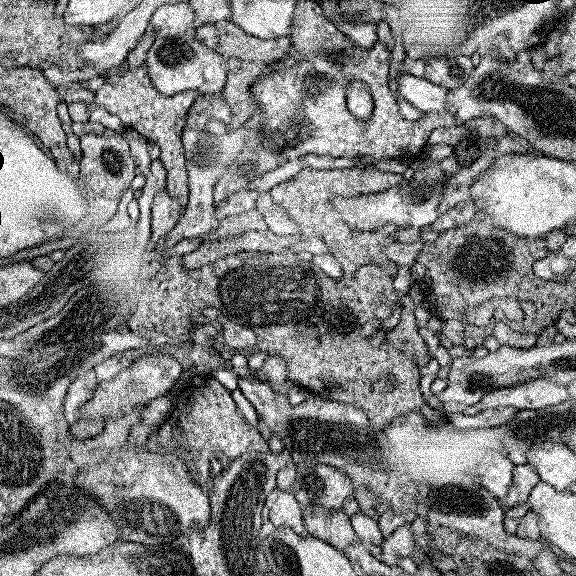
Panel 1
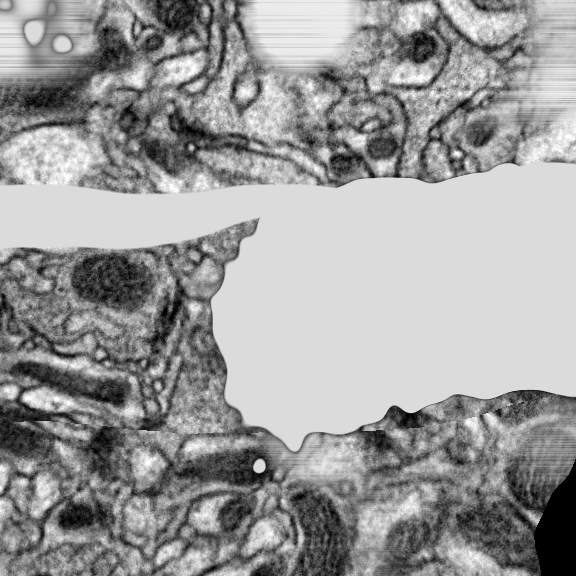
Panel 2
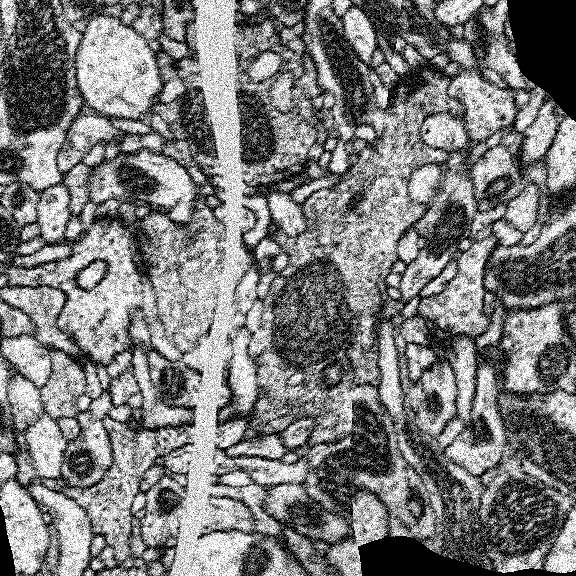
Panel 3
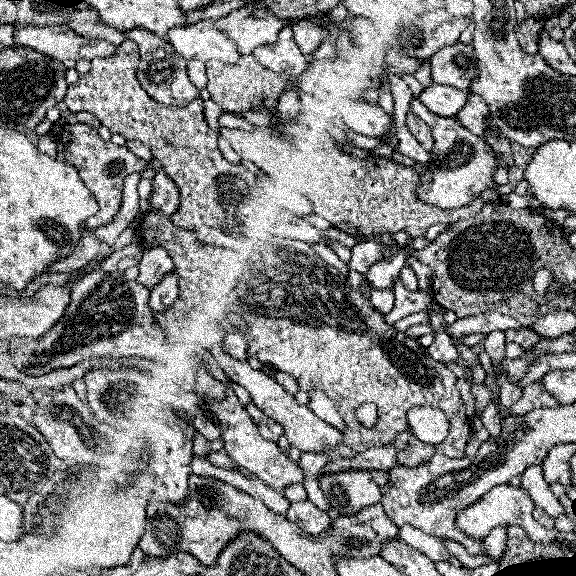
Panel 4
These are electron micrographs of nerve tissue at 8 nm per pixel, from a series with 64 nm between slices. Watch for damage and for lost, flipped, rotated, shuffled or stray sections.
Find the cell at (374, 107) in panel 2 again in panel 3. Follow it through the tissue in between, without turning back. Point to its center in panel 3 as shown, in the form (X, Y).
(121, 387)

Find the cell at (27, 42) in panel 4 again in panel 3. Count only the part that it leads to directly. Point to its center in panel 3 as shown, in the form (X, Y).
(74, 526)

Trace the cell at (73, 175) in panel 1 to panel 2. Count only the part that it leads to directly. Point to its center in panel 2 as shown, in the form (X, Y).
(532, 124)

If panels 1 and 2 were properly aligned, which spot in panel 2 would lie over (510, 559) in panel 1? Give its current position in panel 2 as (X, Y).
(35, 574)

